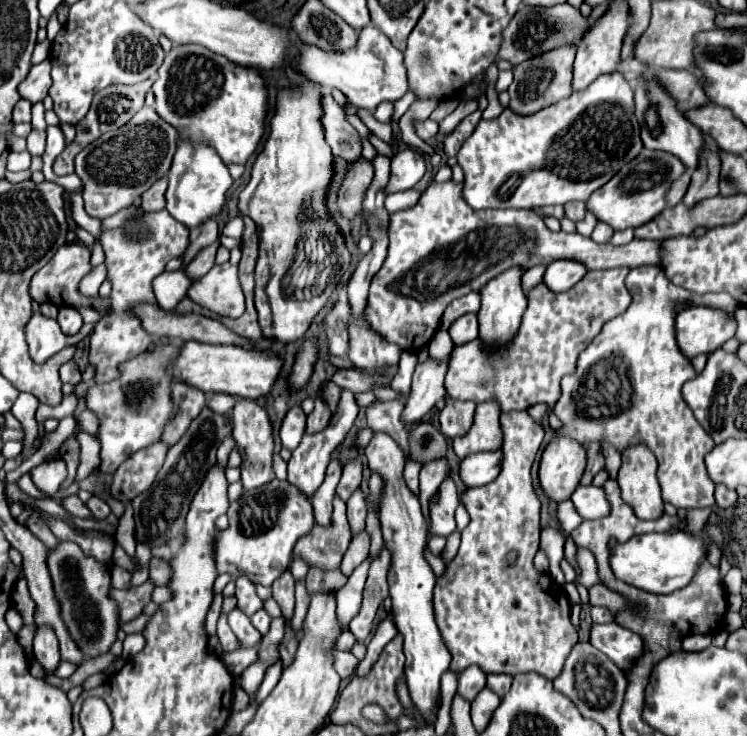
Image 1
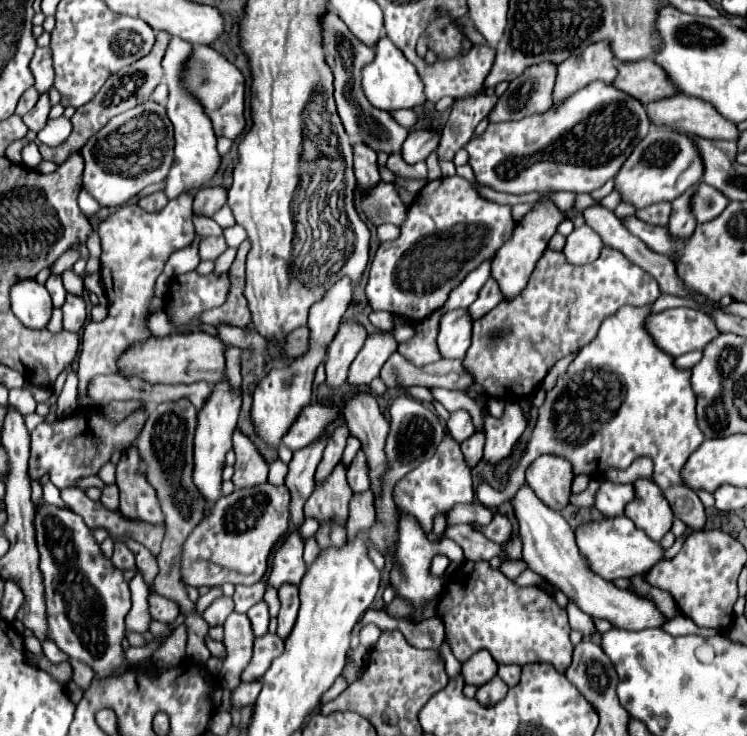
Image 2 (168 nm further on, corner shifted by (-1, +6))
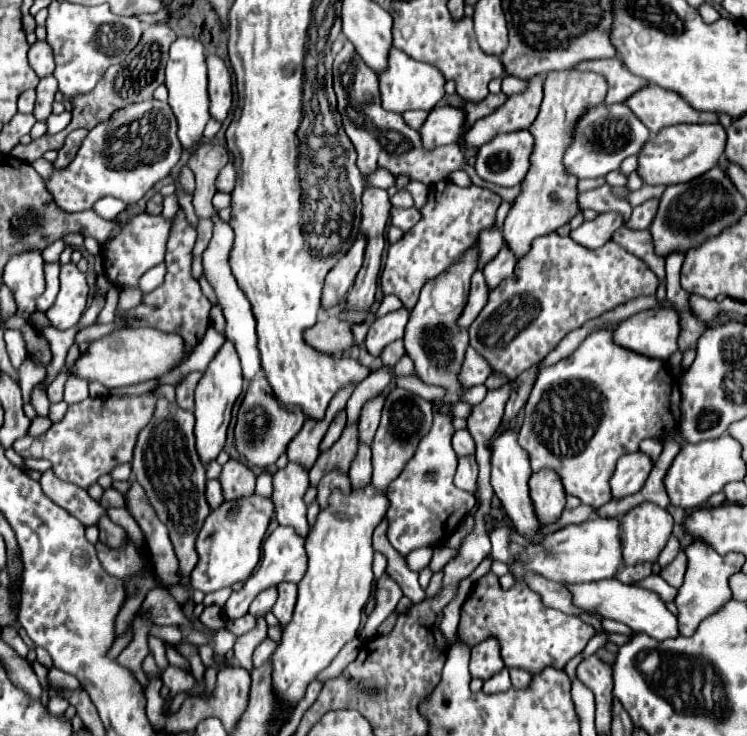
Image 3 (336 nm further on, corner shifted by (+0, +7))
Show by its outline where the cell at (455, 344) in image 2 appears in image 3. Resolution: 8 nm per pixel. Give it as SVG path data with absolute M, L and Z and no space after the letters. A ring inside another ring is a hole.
M474 271L472 275L472 287L470 287L470 295L468 295L468 303L464 307L464 313L460 317L460 325L462 327L470 327L472 319L476 319L476 315L480 313L480 309L486 305L488 299L488 283L484 279L482 271Z

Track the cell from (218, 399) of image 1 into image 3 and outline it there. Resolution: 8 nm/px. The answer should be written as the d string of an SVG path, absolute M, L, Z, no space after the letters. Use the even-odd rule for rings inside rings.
M192 371L192 373L186 375L184 381L176 387L176 403L178 403L182 409L192 411L192 407L194 407L194 389L196 389L196 383L200 381L200 377L202 377L200 371Z

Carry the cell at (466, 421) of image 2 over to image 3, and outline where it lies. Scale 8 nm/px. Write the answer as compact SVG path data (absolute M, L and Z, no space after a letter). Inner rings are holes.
M466 429L454 433L452 445L454 445L454 451L456 451L458 457L468 457L468 455L474 455L474 451L476 451L474 439L472 439L472 435Z

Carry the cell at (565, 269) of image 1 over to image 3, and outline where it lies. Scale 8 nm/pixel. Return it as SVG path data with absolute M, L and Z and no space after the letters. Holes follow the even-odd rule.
M610 211L610 213L598 215L594 221L582 223L578 229L572 229L570 237L588 249L598 249L604 243L608 243L612 233L622 225L624 225L624 219L620 219L616 211Z

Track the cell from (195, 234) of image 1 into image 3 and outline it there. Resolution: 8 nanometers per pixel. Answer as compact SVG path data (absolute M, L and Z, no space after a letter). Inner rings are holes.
M228 163L228 165L220 171L220 175L218 175L218 179L216 179L216 189L230 193L232 187L234 187L234 183L236 183L236 167L234 167L234 163Z

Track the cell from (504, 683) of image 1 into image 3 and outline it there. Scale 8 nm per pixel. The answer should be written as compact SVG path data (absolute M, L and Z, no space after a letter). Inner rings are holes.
M510 669L510 677L512 677L512 687L514 689L524 689L532 681L532 675L528 671L522 671L522 669Z

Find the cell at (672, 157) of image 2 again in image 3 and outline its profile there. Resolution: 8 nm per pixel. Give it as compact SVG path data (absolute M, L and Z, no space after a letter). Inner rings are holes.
M720 123L702 125L672 125L664 127L654 141L650 139L640 151L638 173L644 185L674 185L686 183L706 171L710 171L722 157L726 145L726 131Z

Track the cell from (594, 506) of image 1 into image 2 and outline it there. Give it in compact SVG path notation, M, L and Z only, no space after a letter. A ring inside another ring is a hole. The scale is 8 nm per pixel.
M605 480L595 494L595 508L603 516L619 516L623 514L625 504L633 498L633 484L613 484Z

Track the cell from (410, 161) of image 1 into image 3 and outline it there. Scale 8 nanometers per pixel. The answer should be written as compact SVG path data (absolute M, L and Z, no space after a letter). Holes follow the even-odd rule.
M444 105L430 111L420 135L424 147L434 149L438 145L456 143L456 139L460 139L460 131L464 131L464 111L454 105Z

